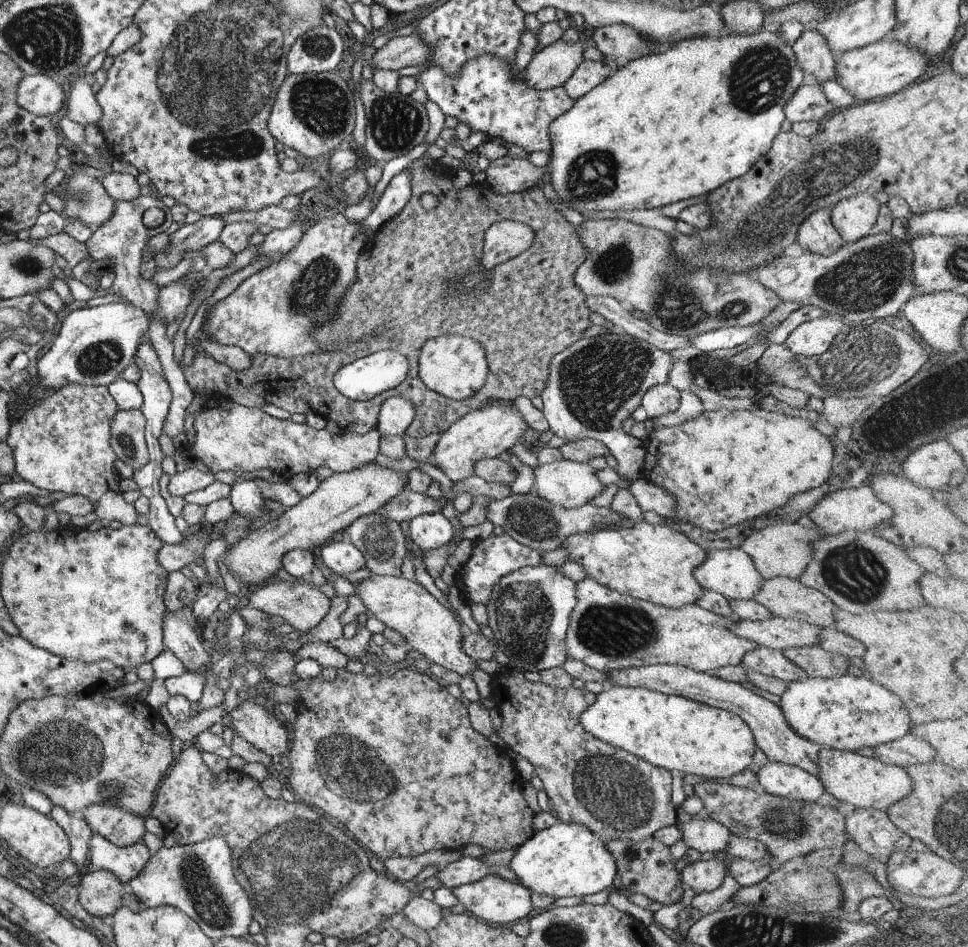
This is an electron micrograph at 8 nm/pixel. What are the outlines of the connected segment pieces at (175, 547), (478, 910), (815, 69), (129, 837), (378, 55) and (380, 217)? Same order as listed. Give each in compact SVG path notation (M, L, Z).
M205 524L200 531L184 537L179 543L166 541L157 559L169 574L172 571L186 571L187 564L203 558L204 548L210 541L210 530Z
M487 874L476 882L451 889L455 897L462 903L465 910L472 912L474 916L486 920L486 922L495 922L496 924L510 924L518 922L520 918L526 918L532 912L531 892L522 885L502 878L497 874Z
M813 26L806 28L792 46L792 50L800 70L805 74L807 84L822 88L824 82L830 82L835 78L837 55L832 52L825 37L818 34Z
M93 804L87 806L81 815L94 834L119 847L142 842L142 836L147 832L144 816L126 812L117 806Z
M416 34L395 37L372 56L372 64L374 64L372 70L386 69L398 73L398 70L402 70L406 66L428 68L427 62L430 55L431 47L428 47Z
M404 169L401 173L392 177L379 202L362 221L363 231L367 234L369 240L372 239L373 234L382 224L386 224L387 220L392 220L406 206L410 197L410 173L407 169Z

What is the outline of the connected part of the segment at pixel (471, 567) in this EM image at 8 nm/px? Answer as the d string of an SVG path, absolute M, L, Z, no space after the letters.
M492 533L486 539L474 541L475 545L462 571L458 573L458 580L464 582L468 590L462 594L471 604L486 604L497 582L507 574L523 566L538 566L542 562L542 554L538 549L527 547L514 540L509 534L496 535Z

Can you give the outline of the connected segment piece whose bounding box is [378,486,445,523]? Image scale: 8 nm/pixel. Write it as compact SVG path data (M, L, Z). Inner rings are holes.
M406 486L384 508L378 510L378 516L395 520L397 523L411 521L421 514L441 512L444 503L443 496L440 500L433 500L426 493L414 492Z

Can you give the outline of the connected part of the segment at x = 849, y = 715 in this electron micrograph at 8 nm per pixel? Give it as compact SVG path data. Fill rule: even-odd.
M846 673L829 679L805 678L788 684L784 694L780 695L777 705L783 710L787 723L797 735L819 744L822 748L855 752L858 748L880 745L901 739L912 729L911 718L904 703L893 692L868 678L854 677Z

